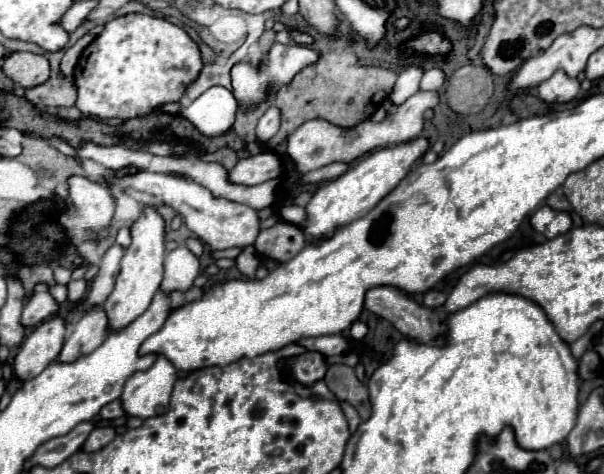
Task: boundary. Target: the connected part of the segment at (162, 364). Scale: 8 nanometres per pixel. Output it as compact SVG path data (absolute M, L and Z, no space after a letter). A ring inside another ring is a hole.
M160 355L150 369L132 375L126 381L124 393L120 397L126 415L140 419L164 415L170 405L176 377L176 367L164 355Z

